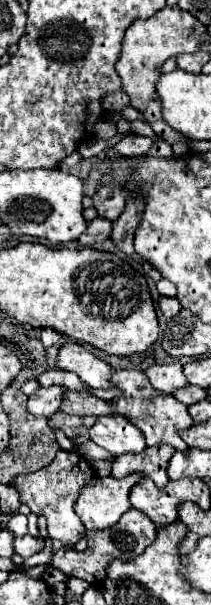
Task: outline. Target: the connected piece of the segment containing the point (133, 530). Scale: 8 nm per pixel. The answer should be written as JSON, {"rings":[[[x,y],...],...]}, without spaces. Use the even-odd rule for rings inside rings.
{"rings":[[[130,508],[124,518],[120,518],[120,522],[116,522],[116,526],[110,526],[108,530],[96,530],[96,532],[88,532],[88,548],[84,552],[76,552],[70,546],[62,546],[60,550],[54,552],[50,566],[62,570],[66,576],[76,576],[82,578],[90,584],[96,582],[96,586],[102,586],[104,582],[104,570],[108,566],[108,562],[112,558],[122,558],[122,560],[132,560],[136,554],[142,554],[144,548],[156,538],[156,526],[152,524],[152,520],[142,514],[136,508]]]}

